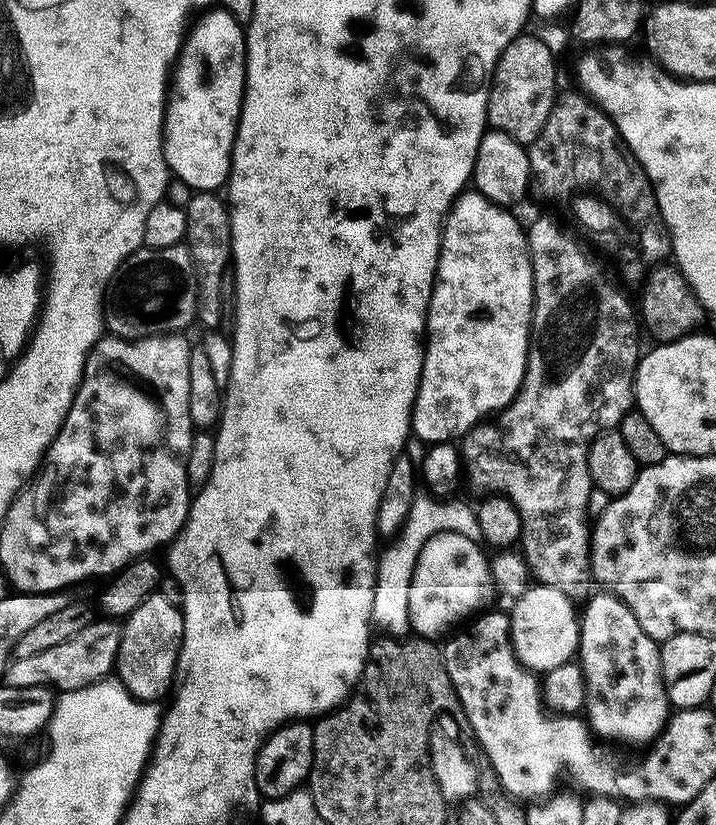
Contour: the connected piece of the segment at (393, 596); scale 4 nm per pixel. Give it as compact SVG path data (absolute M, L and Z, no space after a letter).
M424 494L417 495L415 502L410 506L410 514L406 518L398 537L391 541L388 550L381 556L380 564L375 565L374 579L376 585L373 590L371 623L382 628L383 633L394 638L403 638L409 635L412 623L410 622L410 586L412 575L418 562L418 554L422 554L422 546L431 536L440 532L456 532L458 535L479 537L476 513L471 507L464 504L435 504Z

